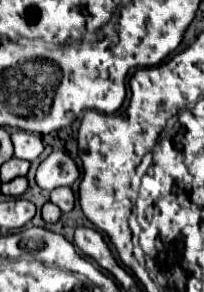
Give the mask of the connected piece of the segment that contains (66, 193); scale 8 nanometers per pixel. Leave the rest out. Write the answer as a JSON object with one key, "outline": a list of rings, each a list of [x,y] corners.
{"outline":[[[57,188],[57,190],[51,192],[49,202],[57,204],[57,206],[61,208],[61,212],[71,212],[71,210],[73,210],[73,202],[75,202],[75,198],[73,198],[71,188]]]}

